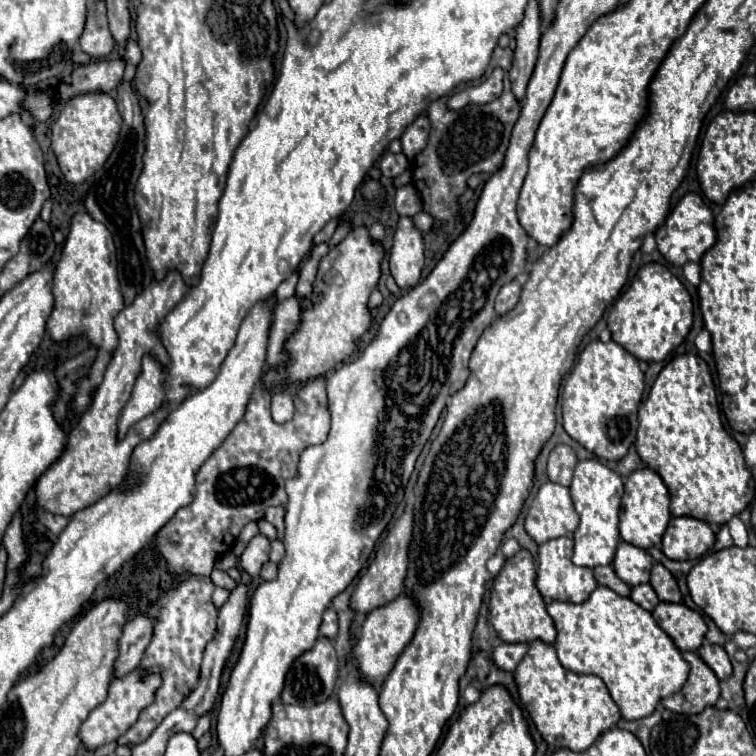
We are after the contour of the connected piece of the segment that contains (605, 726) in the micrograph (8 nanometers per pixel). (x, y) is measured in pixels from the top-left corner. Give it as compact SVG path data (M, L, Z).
M533 640L515 670L515 682L521 702L547 744L559 742L561 748L583 752L601 732L617 726L621 718L619 706L613 702L605 682L595 674L577 674L563 668L553 644Z

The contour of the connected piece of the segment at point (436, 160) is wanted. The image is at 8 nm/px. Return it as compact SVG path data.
M505 78L501 96L483 106L467 106L465 110L447 110L447 96L429 104L427 116L431 122L431 136L427 148L413 160L413 186L423 198L423 210L429 212L437 222L455 218L459 210L457 198L467 190L467 178L479 172L495 172L501 162L513 124L519 118L521 104L511 92L511 84Z

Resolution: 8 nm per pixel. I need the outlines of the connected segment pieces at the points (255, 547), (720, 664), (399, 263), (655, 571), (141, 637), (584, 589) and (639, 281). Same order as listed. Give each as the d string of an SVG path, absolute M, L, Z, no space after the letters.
M257 534L245 548L243 556L241 556L241 566L243 570L255 578L261 570L261 566L269 560L269 550L271 550L271 540L263 534Z
M703 644L697 650L697 654L707 662L707 666L717 674L719 680L727 680L727 676L731 676L733 666L731 666L731 660L729 660L723 646L719 646L719 644Z
M401 216L397 222L389 254L389 266L397 286L413 288L421 278L423 262L425 262L423 232L415 228L411 216Z
M655 564L651 568L651 586L655 588L659 600L663 600L663 602L681 602L679 586L677 586L673 574L663 564Z
M135 616L125 624L123 636L119 638L119 656L117 656L115 668L113 668L115 678L127 676L129 672L133 672L139 666L139 662L145 654L145 648L151 640L153 624L155 622L149 620L147 616Z
M561 536L555 540L549 540L539 546L539 568L537 568L537 588L543 594L543 598L549 600L565 600L565 602L585 602L591 592L597 588L595 576L591 568L581 568L571 562L573 552L573 538Z
M649 262L639 268L629 288L613 304L609 318L613 340L645 362L665 360L689 334L693 326L693 302L687 288L661 264Z

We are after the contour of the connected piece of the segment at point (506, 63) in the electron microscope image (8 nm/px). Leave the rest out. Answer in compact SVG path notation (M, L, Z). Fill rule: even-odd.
M497 46L493 50L493 56L491 56L491 66L501 66L505 70L505 76L511 68L511 62L513 62L513 50L511 48L501 48Z

